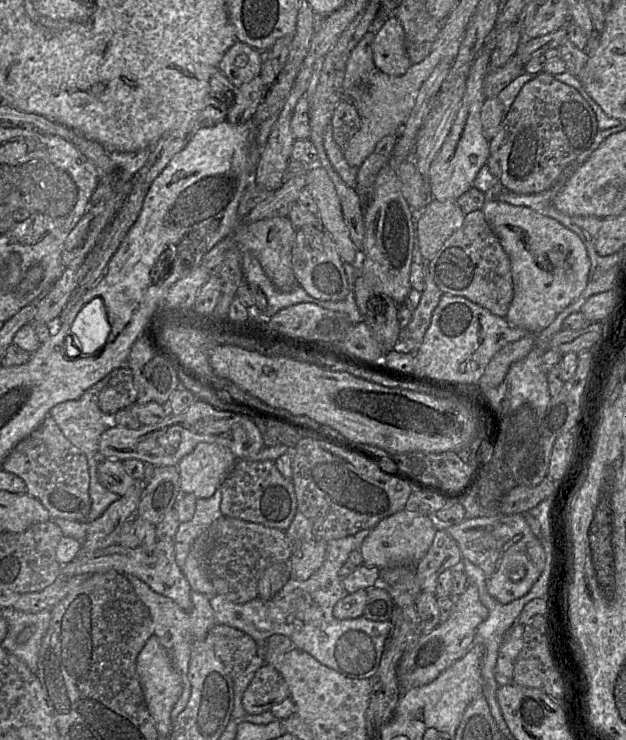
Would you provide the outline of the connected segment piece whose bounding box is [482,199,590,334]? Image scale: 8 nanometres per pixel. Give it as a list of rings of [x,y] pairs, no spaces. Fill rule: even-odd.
[[[492,199],[482,210],[511,263],[513,299],[505,318],[528,334],[539,334],[586,288],[590,271],[586,247],[576,233],[531,208]]]

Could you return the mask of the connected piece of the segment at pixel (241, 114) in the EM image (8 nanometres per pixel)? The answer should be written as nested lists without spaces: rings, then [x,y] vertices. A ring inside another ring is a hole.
[[[261,75],[239,86],[237,97],[230,106],[227,120],[233,124],[243,124],[253,119],[268,92]]]

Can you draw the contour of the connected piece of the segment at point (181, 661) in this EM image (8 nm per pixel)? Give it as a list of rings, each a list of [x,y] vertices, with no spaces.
[[[128,576],[127,578],[134,587],[139,599],[149,610],[153,623],[153,635],[157,636],[162,646],[169,651],[173,666],[182,680],[182,693],[171,712],[171,719],[174,722],[178,715],[184,711],[190,699],[191,684],[188,672],[193,647],[196,641],[206,638],[208,631],[217,623],[216,616],[210,604],[210,599],[204,594],[192,590],[192,608],[189,611],[185,611],[174,600],[155,592],[149,585],[137,577]]]

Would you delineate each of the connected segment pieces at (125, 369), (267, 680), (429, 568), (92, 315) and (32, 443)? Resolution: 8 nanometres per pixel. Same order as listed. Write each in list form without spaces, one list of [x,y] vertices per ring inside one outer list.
[[[122,366],[110,374],[110,380],[99,395],[99,407],[106,415],[129,408],[137,401],[138,397],[133,373],[128,366]]]
[[[270,664],[260,668],[243,696],[243,705],[249,715],[270,712],[271,708],[290,698],[283,676]]]
[[[439,528],[429,551],[415,565],[422,592],[436,594],[439,575],[446,569],[458,568],[463,560],[457,541],[447,529]]]
[[[94,298],[76,316],[71,330],[72,340],[81,346],[79,352],[95,356],[102,352],[111,331],[104,301]]]
[[[47,416],[32,433],[12,449],[1,469],[24,480],[26,493],[43,504],[51,520],[61,518],[79,522],[87,521],[91,508],[87,458],[63,435],[50,416]]]

